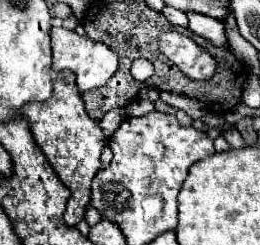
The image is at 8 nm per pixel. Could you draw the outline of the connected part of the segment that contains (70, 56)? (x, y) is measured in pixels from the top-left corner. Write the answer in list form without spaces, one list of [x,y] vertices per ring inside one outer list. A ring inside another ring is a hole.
[[[59,25],[51,29],[51,47],[53,47],[53,69],[73,71],[77,75],[77,87],[81,89],[81,93],[103,87],[117,71],[117,55],[109,47],[105,47],[103,43],[91,41],[89,37],[79,37],[75,31],[63,29]]]

